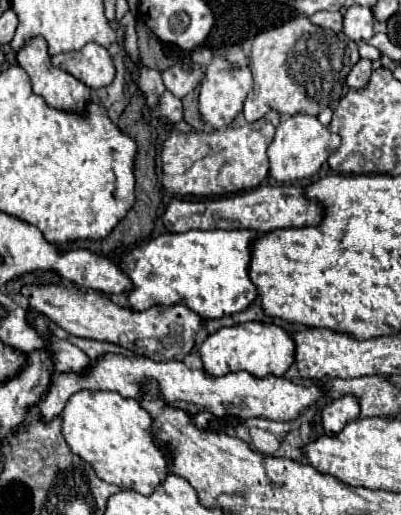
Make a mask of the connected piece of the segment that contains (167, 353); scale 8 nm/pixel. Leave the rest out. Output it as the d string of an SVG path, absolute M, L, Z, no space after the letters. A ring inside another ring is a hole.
M54 284L26 286L22 288L22 294L28 298L32 310L48 316L68 334L112 342L150 360L184 360L194 348L198 330L204 326L204 320L184 304L152 306L144 312L132 312L130 308L120 308L100 292L80 292L76 288L60 288ZM172 324L178 326L178 332L172 330Z

